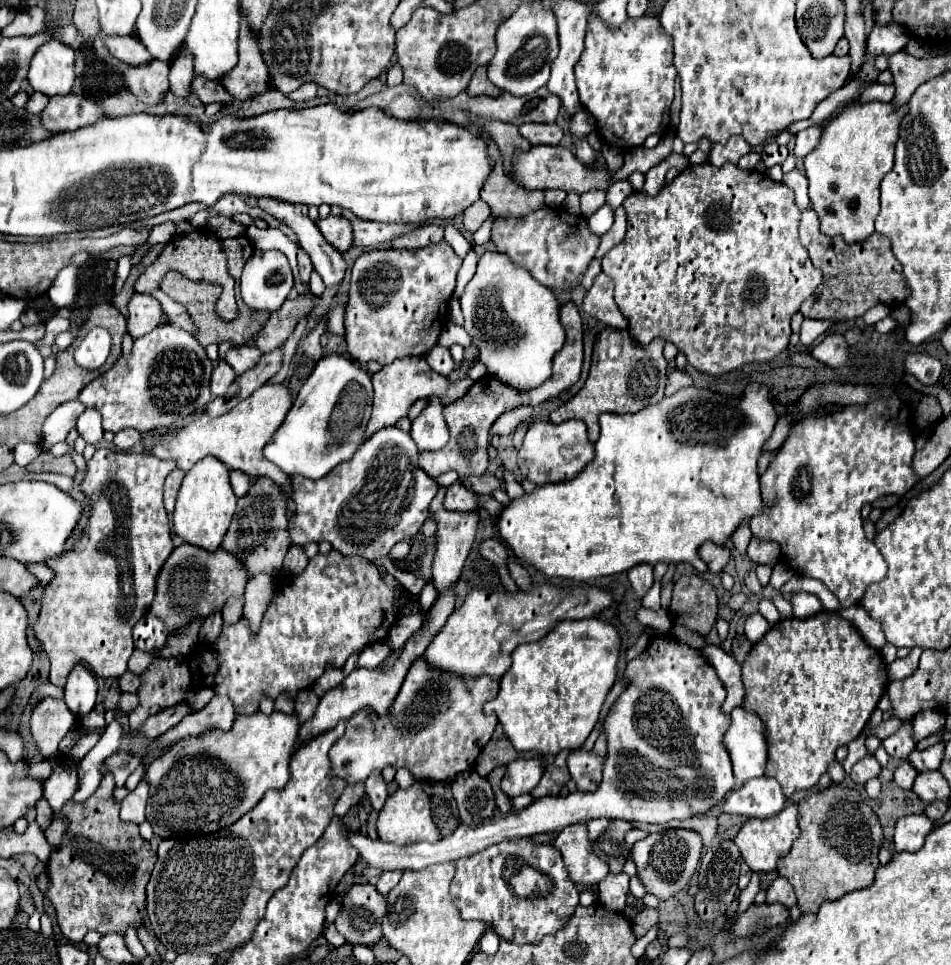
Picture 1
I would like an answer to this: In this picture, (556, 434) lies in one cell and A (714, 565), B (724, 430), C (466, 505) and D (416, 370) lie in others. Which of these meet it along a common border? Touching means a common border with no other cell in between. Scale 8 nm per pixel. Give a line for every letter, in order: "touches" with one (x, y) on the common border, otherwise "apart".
A: apart
B: touches (575, 475)
C: apart
D: apart

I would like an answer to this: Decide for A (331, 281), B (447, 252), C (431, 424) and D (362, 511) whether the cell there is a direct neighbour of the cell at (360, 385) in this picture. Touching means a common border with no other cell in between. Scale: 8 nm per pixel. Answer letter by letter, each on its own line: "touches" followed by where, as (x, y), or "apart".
A: apart
B: touches (356, 363)
C: apart
D: touches (334, 467)

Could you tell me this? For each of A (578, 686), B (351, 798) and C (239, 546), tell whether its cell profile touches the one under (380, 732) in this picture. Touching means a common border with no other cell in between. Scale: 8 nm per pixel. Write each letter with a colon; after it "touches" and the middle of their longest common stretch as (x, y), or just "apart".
A: touches (492, 699)
B: touches (355, 783)
C: apart

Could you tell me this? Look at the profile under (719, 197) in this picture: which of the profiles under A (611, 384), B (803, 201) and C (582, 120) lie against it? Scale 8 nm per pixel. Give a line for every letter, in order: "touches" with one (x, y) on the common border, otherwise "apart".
A: touches (643, 345)
B: touches (793, 193)
C: apart

